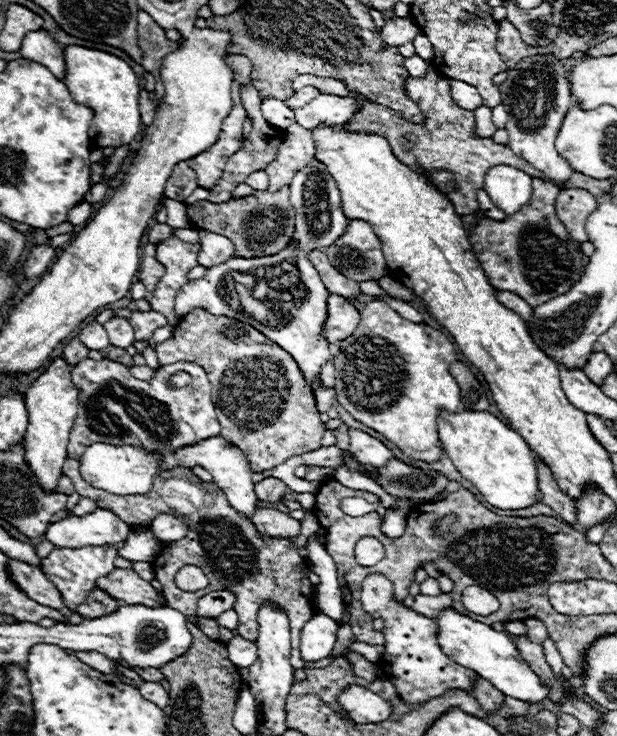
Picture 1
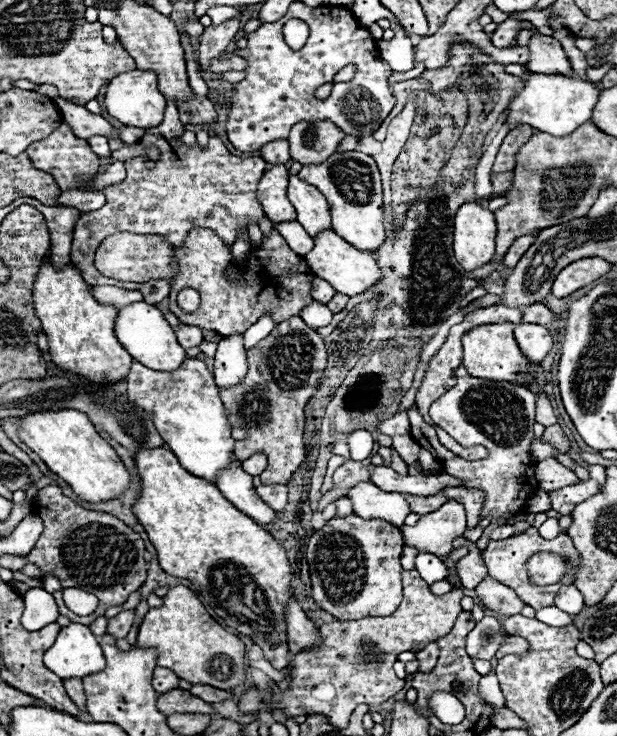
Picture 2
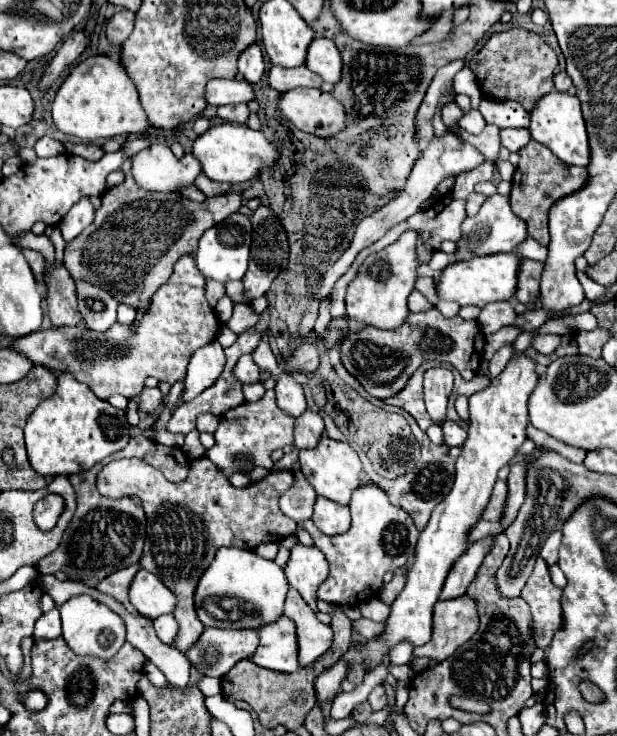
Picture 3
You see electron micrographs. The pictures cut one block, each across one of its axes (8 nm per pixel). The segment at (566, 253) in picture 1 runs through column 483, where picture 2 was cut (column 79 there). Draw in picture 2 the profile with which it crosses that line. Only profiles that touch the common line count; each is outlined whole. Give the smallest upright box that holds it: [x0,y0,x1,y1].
[72,102,266,304]

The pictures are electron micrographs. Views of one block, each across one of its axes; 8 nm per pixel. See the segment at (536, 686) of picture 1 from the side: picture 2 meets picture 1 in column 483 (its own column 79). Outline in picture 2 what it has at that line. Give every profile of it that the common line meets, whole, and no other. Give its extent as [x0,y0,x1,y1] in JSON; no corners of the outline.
[44,622,106,678]

